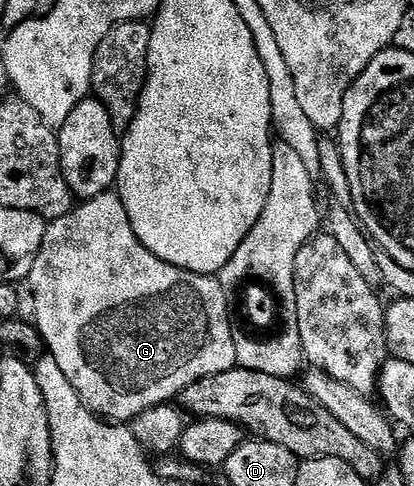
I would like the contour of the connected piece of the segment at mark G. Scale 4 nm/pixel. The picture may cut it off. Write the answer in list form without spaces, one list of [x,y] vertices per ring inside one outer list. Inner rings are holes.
[[[111,190],[94,196],[91,200],[82,200],[74,211],[64,214],[64,218],[56,218],[47,223],[40,254],[36,254],[36,262],[28,277],[29,284],[30,292],[34,295],[32,320],[37,324],[42,341],[46,344],[46,352],[56,358],[56,366],[64,370],[64,378],[72,382],[76,394],[80,394],[95,417],[110,422],[132,422],[144,414],[144,410],[181,397],[184,389],[192,386],[192,382],[200,382],[200,378],[208,378],[212,374],[224,374],[237,365],[234,324],[230,320],[231,301],[221,288],[221,282],[214,276],[201,276],[156,258],[156,254],[152,254],[152,250],[145,248],[140,238],[136,238],[136,230],[132,230],[132,222],[128,222],[128,210],[124,210],[124,202],[118,197],[117,191]]]

